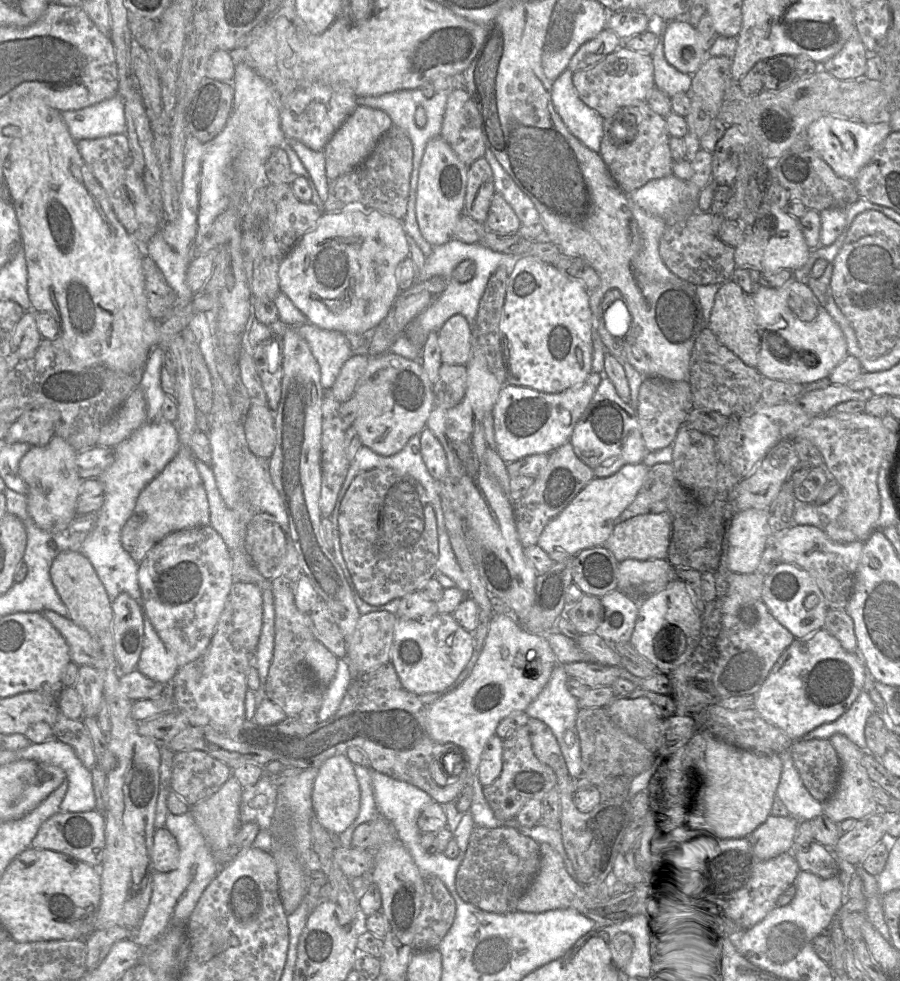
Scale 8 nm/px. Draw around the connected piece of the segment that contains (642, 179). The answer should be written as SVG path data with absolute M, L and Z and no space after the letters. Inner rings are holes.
M632 101L628 106L619 108L612 116L603 119L603 136L599 155L618 187L625 194L629 194L649 180L671 174L674 161L671 158L668 141L669 134L666 129L665 117L655 113L646 101ZM623 115L633 115L635 117L637 135L633 141L616 146L612 142L610 128L616 118Z

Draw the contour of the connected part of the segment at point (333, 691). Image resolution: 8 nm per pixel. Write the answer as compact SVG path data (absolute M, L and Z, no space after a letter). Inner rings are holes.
M338 659L336 674L330 685L323 690L323 701L317 711L320 722L326 721L338 710L351 682L348 659Z

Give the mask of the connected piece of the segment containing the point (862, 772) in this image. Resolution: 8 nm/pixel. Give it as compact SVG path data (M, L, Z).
M834 734L830 739L841 761L841 774L834 794L823 803L824 814L834 823L841 823L846 819L861 820L879 812L880 808L873 796L874 783L862 765L865 751L843 734Z

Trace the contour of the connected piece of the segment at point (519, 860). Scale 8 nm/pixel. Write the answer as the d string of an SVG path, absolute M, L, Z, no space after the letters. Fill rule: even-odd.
M475 827L469 837L465 857L456 874L456 890L467 903L490 913L504 914L516 911L520 898L526 893L540 869L540 847L532 838L510 827Z

